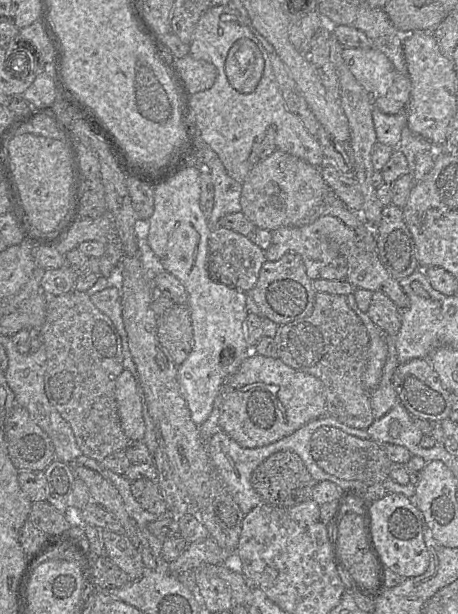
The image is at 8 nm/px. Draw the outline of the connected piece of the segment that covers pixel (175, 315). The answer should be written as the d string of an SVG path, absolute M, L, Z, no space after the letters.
M174 306L164 317L159 317L157 335L175 365L181 365L193 347L194 334L188 306Z

